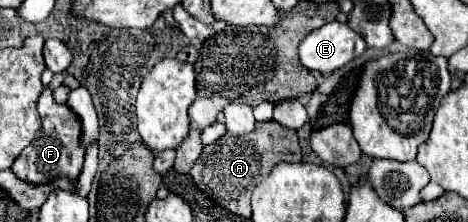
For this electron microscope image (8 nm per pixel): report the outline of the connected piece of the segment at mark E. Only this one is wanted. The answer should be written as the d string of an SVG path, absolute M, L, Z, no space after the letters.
M329 22L311 30L299 44L299 60L311 72L331 74L365 50L365 42L347 24Z

